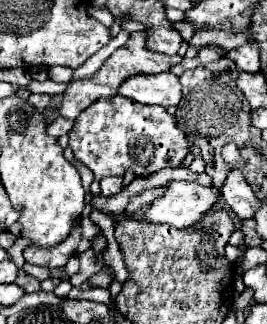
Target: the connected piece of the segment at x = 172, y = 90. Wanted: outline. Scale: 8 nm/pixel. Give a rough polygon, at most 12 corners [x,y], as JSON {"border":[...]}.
{"border":[[176,74],[136,76],[118,90],[142,104],[176,106]]}

